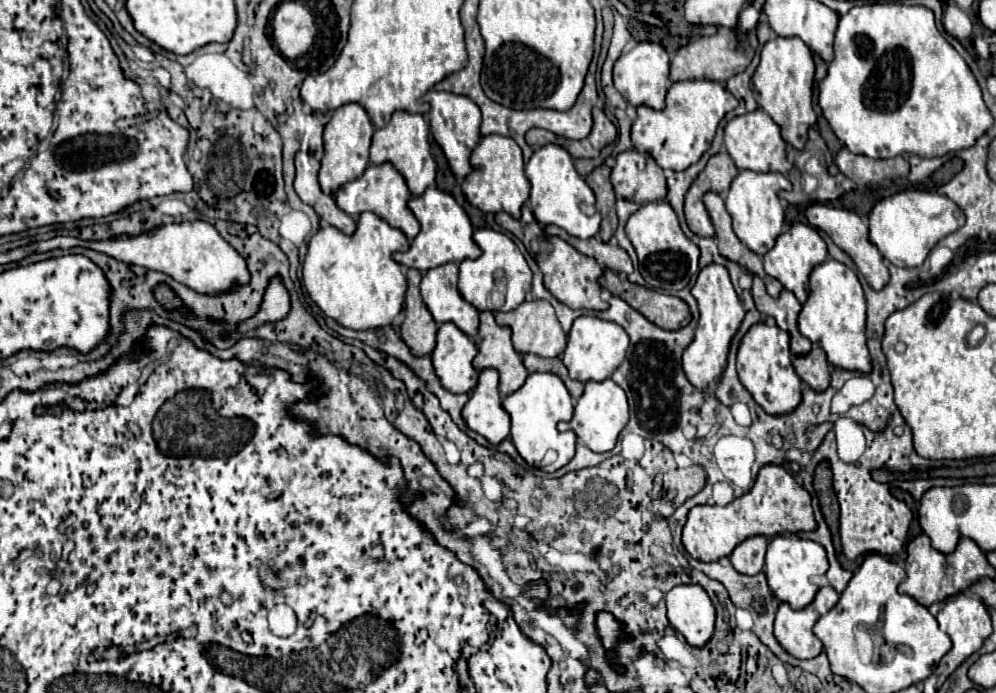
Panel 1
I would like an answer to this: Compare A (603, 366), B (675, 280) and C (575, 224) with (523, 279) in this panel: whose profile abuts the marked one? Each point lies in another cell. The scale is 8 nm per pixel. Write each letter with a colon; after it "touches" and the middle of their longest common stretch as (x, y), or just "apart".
A: apart
B: apart
C: apart

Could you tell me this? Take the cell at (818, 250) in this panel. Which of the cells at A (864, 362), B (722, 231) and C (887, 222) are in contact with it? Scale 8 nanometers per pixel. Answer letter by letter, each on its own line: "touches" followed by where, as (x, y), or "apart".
A: touches (809, 277)
B: touches (771, 275)
C: apart

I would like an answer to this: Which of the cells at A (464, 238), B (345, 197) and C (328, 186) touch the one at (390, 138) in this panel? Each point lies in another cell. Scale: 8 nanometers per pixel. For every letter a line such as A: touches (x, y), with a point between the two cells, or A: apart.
A: touches (423, 191)
B: touches (396, 171)
C: touches (370, 145)

